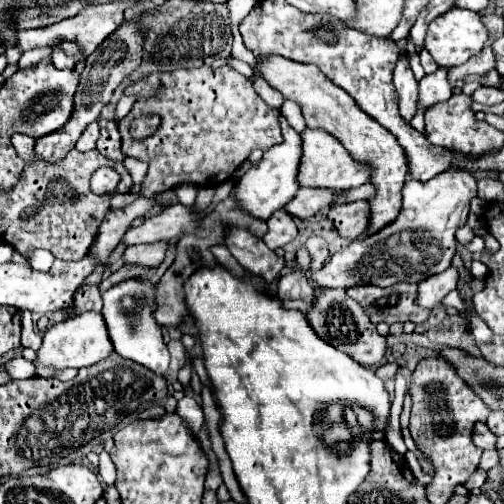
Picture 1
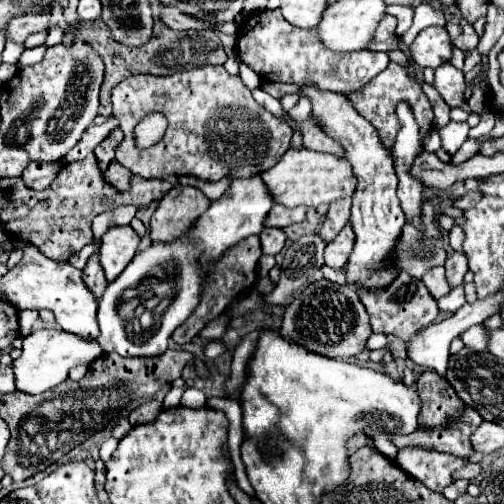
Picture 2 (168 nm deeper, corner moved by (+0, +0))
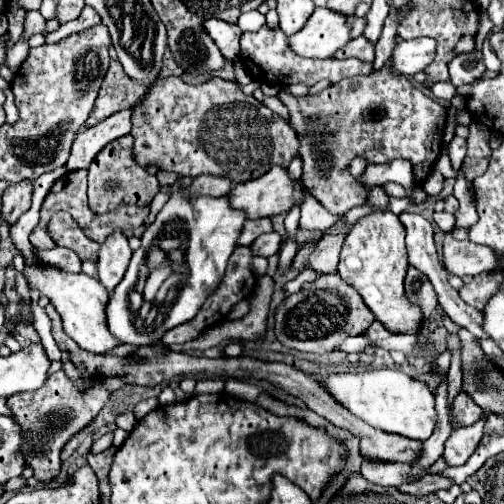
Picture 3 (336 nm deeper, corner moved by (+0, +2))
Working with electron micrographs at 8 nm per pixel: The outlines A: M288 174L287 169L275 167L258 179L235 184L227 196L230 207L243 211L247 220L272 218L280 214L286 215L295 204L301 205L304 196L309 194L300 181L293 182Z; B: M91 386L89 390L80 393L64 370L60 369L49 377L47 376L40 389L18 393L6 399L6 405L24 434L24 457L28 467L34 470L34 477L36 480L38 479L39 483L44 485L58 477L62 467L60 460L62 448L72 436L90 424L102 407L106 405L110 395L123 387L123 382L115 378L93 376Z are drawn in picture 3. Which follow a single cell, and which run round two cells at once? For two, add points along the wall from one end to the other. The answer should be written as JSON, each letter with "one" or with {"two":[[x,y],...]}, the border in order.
{"A":"one","B":"one"}

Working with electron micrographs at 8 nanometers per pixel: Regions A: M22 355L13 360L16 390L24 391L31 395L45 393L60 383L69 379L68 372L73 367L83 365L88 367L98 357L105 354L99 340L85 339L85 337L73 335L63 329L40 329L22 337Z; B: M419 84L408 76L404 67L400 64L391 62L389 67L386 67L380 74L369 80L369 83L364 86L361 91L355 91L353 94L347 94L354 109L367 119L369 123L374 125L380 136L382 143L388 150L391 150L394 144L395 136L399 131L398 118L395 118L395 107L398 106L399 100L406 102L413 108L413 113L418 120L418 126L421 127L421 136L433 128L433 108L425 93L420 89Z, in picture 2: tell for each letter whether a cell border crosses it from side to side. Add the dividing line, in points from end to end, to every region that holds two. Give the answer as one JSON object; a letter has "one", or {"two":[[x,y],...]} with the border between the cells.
{"A":"one","B":"one"}

